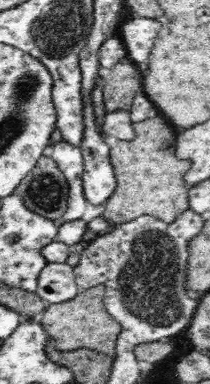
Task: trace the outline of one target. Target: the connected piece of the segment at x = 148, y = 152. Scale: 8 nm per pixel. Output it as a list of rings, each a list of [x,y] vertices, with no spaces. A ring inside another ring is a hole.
[[[150,117],[133,122],[132,140],[111,142],[109,159],[115,172],[115,191],[103,203],[105,220],[117,225],[127,223],[141,215],[152,215],[165,223],[173,223],[177,215],[189,209],[189,187],[184,175],[191,161],[180,160],[175,155],[177,131],[173,131],[163,117]]]

